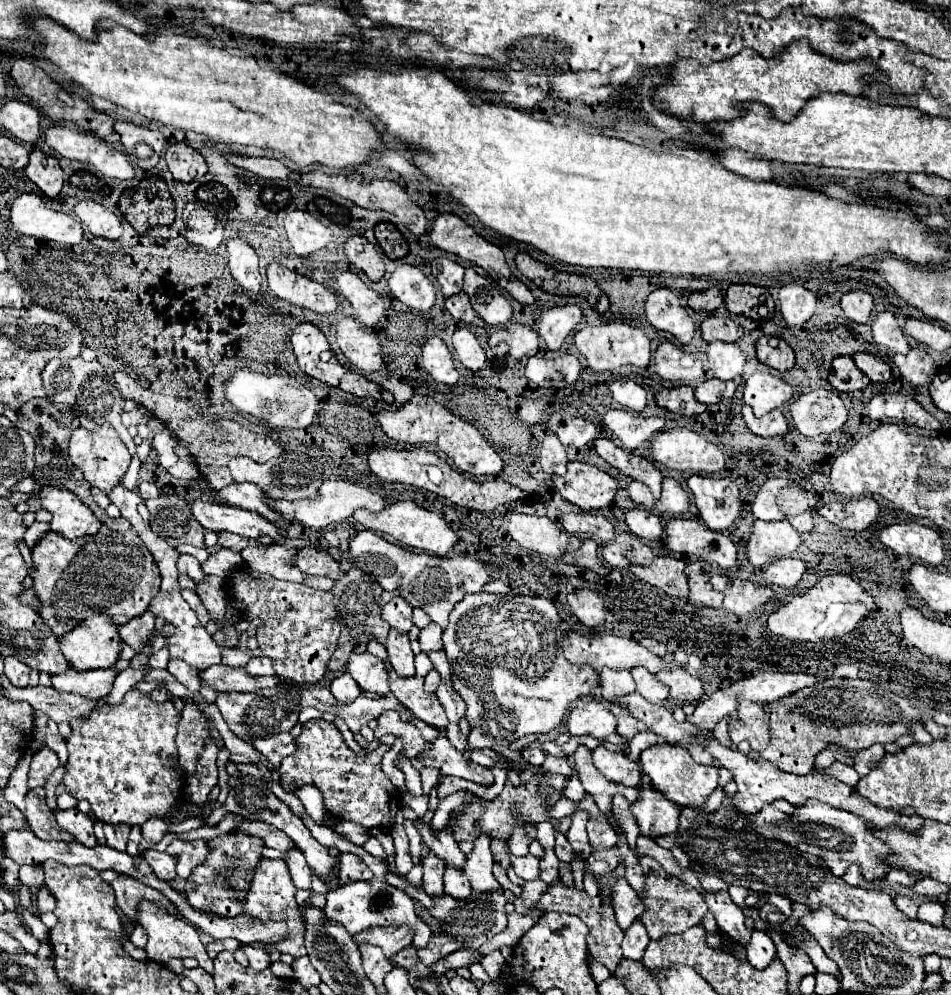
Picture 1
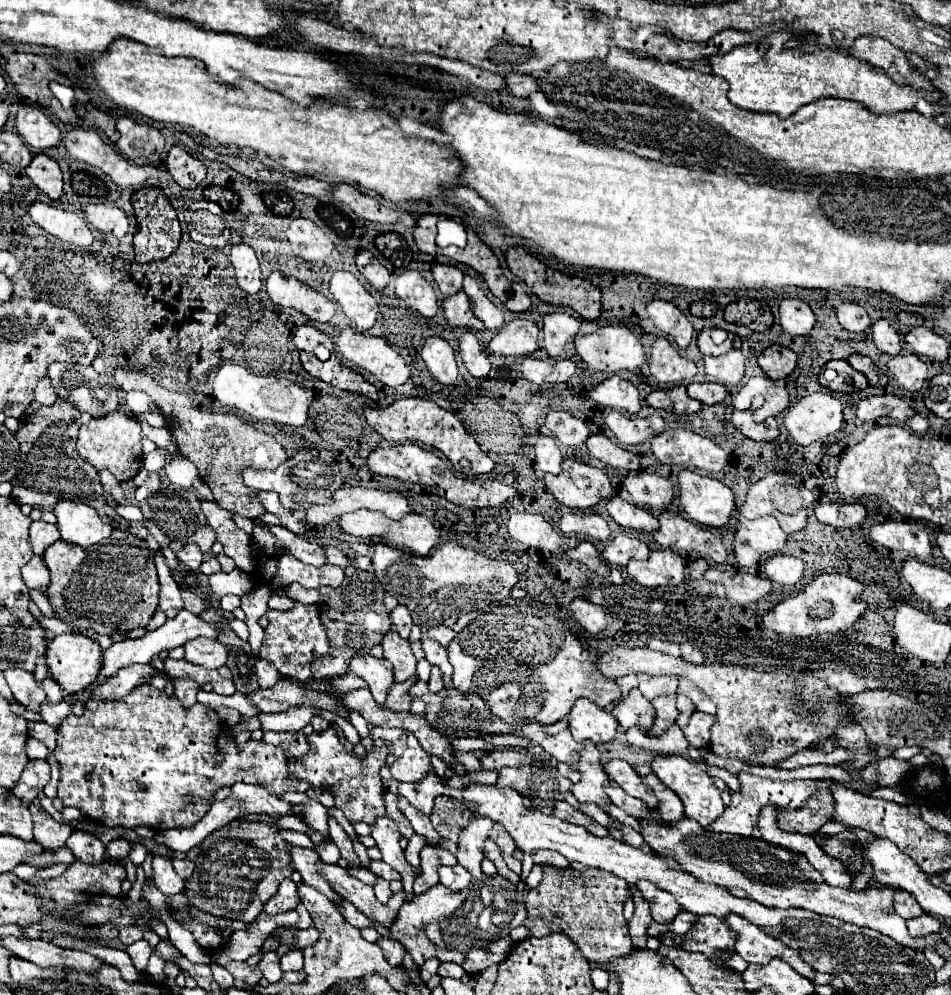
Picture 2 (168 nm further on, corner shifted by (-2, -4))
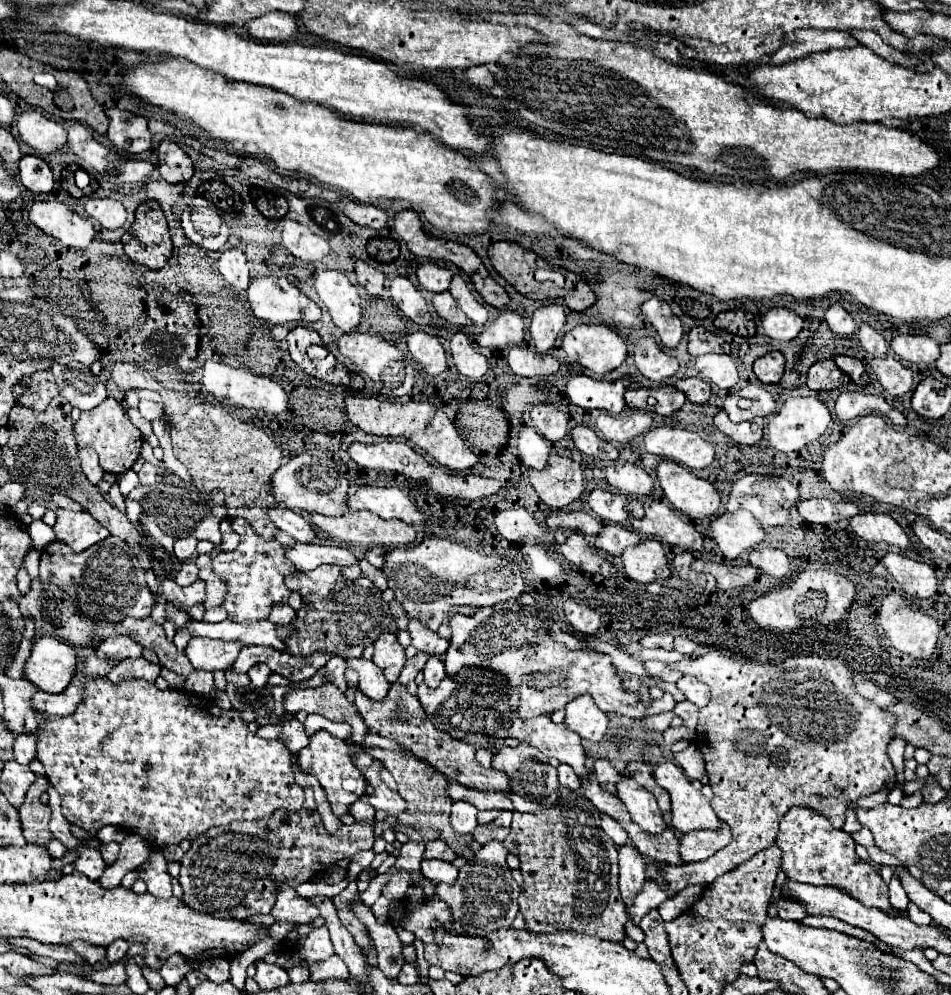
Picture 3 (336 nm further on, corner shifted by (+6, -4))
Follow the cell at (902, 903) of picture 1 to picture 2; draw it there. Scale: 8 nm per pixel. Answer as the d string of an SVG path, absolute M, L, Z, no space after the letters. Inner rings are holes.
M896 890L896 894L894 894L894 910L904 920L910 920L910 918L916 918L916 916L924 914L924 910L918 906L916 898L912 894L906 894L904 890Z

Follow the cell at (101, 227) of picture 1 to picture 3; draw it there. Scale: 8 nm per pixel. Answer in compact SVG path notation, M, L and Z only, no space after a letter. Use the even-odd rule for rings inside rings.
M90 198L84 206L84 212L94 224L106 230L116 230L126 222L124 206L112 198Z

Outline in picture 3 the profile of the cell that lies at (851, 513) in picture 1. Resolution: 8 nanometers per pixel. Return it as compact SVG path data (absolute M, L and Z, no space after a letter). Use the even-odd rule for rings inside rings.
M812 498L798 502L798 512L806 522L814 524L832 524L840 520L848 520L858 514L856 504L850 502L832 502L826 498Z

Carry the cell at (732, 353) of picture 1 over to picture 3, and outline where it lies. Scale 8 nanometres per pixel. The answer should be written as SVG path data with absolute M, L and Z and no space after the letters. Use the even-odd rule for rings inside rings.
M706 354L696 358L698 376L706 382L716 384L722 390L730 390L738 382L738 370L730 354Z

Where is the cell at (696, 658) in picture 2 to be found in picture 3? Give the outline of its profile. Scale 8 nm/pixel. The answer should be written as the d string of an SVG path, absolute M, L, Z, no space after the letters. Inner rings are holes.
M678 636L674 639L674 650L686 656L691 656L696 646L696 643L683 636Z

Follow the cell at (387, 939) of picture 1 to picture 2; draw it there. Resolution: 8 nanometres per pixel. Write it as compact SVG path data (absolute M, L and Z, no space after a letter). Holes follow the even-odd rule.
M496 874L496 876L484 876L482 880L474 878L470 882L470 890L452 892L450 888L436 884L426 894L414 896L412 902L406 902L400 908L400 914L394 922L394 926L390 926L390 936L394 940L402 942L402 946L412 954L414 962L418 966L422 966L422 962L436 956L436 954L432 954L432 942L426 938L426 934L422 930L424 920L436 920L442 928L446 946L466 954L472 948L488 946L490 942L510 934L512 928L522 926L526 916L528 916L526 904L524 904L524 898L518 898L518 888Z

